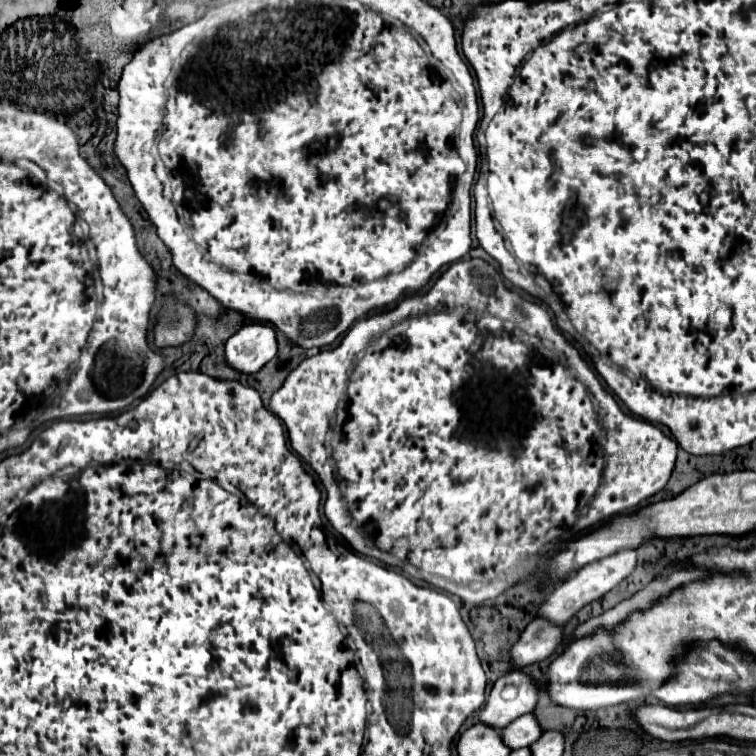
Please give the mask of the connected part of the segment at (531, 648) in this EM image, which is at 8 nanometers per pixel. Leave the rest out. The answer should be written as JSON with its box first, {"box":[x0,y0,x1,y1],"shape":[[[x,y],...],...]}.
{"box":[510,620,562,670],"shape":[[[532,620],[520,638],[510,646],[510,670],[522,670],[534,662],[554,656],[562,638],[562,626],[548,624],[548,620]]]}

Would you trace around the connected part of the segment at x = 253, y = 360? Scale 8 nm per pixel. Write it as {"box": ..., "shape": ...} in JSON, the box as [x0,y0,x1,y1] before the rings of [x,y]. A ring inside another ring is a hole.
{"box":[226,324,276,374],"shape":[[[246,324],[226,342],[226,364],[240,374],[256,374],[276,356],[276,334],[266,324]]]}

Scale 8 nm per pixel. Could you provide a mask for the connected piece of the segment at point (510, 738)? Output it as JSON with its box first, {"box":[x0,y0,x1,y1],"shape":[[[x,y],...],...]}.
{"box":[500,714,542,750],"shape":[[[532,714],[526,716],[518,716],[516,720],[512,720],[506,728],[500,730],[502,742],[510,748],[510,750],[518,750],[518,748],[526,748],[530,746],[534,740],[538,740],[542,734],[540,724],[536,722],[536,718]]]}

